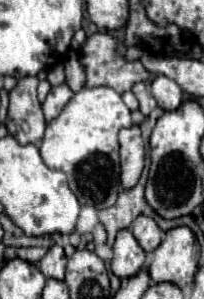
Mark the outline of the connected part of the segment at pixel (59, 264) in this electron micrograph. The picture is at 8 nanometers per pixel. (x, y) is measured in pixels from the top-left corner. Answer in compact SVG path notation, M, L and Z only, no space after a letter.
M55 244L37 266L39 266L39 270L41 270L41 274L45 278L63 280L63 276L65 276L65 264L67 264L67 258L63 254L63 248Z

